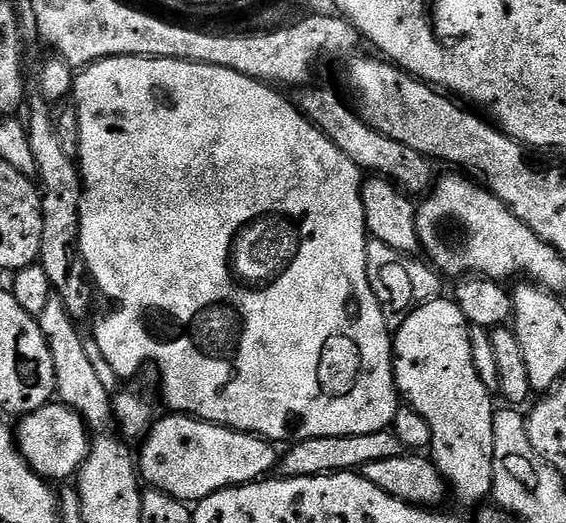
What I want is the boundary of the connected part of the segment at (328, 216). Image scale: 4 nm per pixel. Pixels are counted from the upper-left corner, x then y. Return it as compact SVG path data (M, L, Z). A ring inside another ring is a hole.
M105 58L85 67L75 77L72 106L78 111L80 120L80 144L76 158L84 183L78 247L90 269L93 285L101 293L103 290L112 301L122 302L111 314L104 315L94 330L94 338L98 341L97 353L108 360L108 364L112 364L113 370L122 380L132 377L145 362L155 362L162 373L162 394L171 411L188 414L192 418L203 418L217 426L227 426L229 430L256 434L275 444L293 444L320 436L360 436L368 432L380 432L393 423L400 405L400 395L394 383L392 331L386 325L384 312L368 280L368 231L362 203L364 174L356 163L348 160L340 148L330 143L298 111L293 101L286 99L285 102L274 90L277 89L235 70L171 58ZM262 210L290 210L290 214L298 214L298 218L306 222L306 234L310 234L310 238L306 238L306 246L302 246L302 258L294 262L294 270L290 270L290 274L286 274L286 278L282 278L274 290L266 290L266 294L258 294L258 298L250 298L250 302L246 302L246 350L242 350L242 358L238 358L234 366L226 366L226 362L206 362L206 358L198 358L198 354L186 346L186 342L157 342L150 335L142 317L149 310L163 310L171 319L178 314L186 314L186 318L190 318L198 306L214 302L214 254L218 254L218 246L226 246L226 238L234 234L234 226L238 226L238 222L246 222L246 218L254 218L254 214L262 214Z

